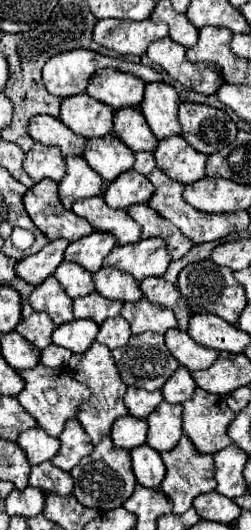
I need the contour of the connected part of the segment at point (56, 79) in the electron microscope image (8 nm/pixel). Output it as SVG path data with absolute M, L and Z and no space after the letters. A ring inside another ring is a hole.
M70 50L70 52L62 52L58 56L52 56L46 66L44 66L44 84L46 84L46 90L54 96L60 96L60 98L68 98L68 96L76 96L76 94L82 94L86 90L86 84L90 80L90 76L98 70L98 68L116 68L116 70L122 70L122 72L130 72L134 76L140 76L146 84L148 82L160 82L162 76L160 72L156 72L154 68L148 68L148 66L142 66L142 64L132 64L132 62L126 62L126 60L118 60L118 58L110 58L110 56L102 56L98 52L90 52L90 50Z

